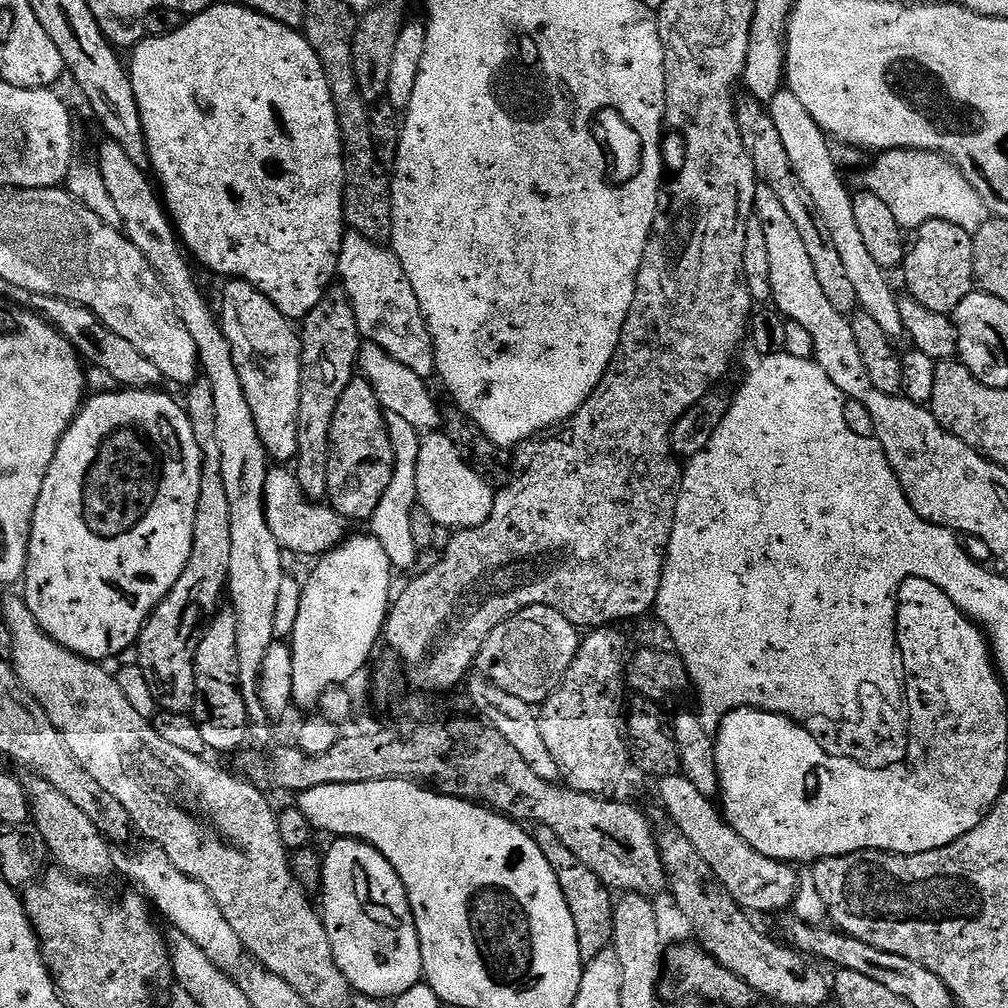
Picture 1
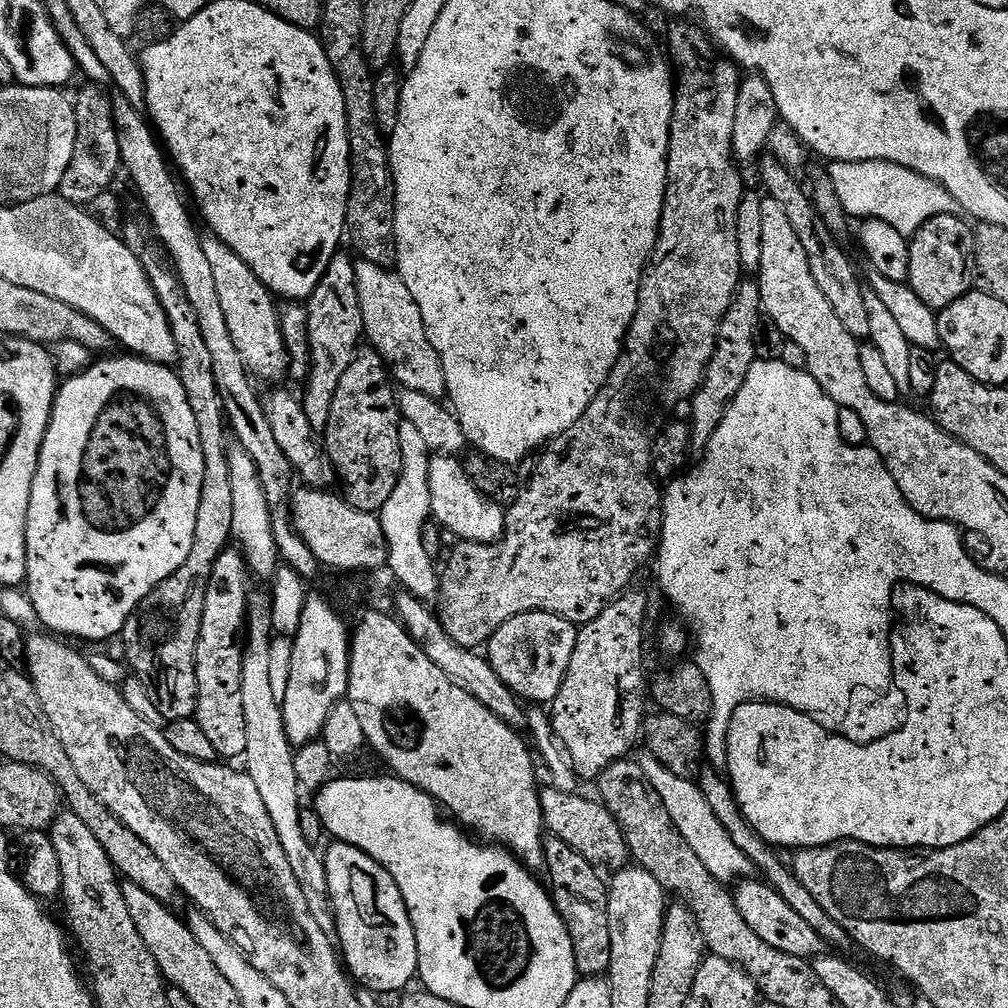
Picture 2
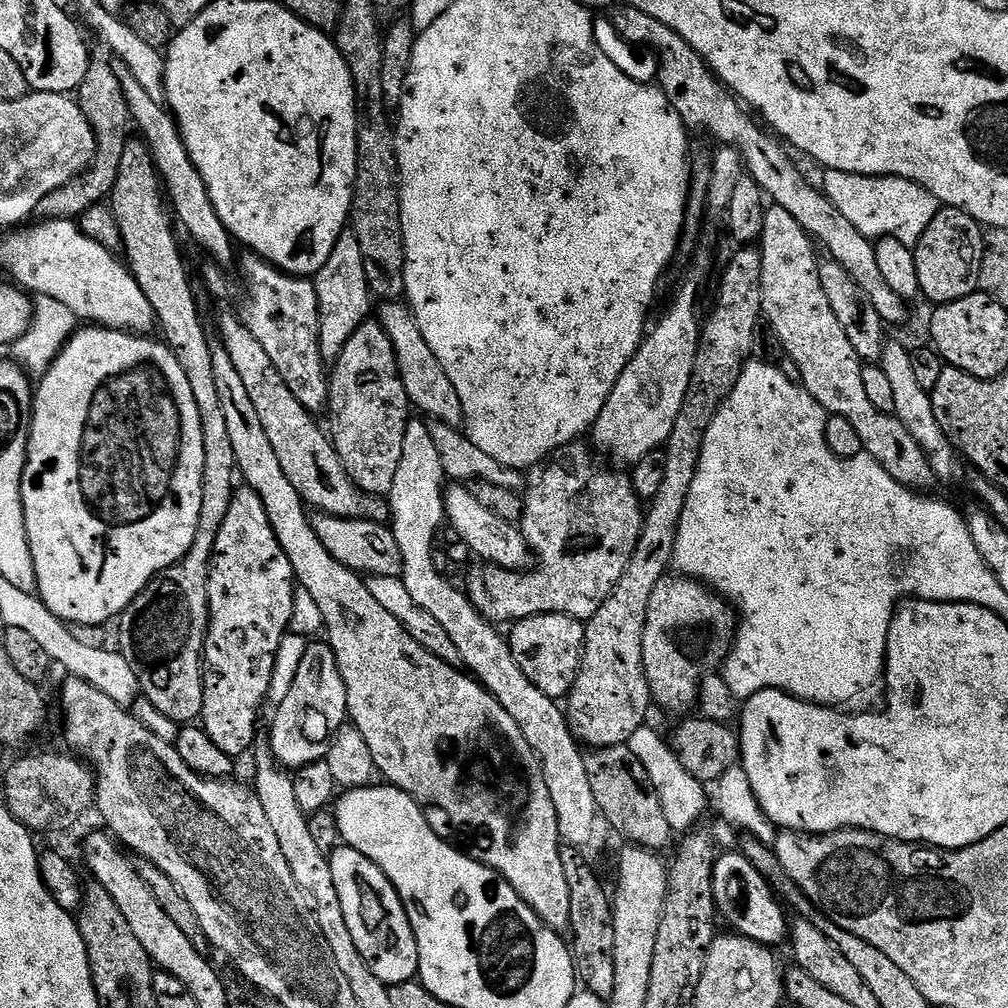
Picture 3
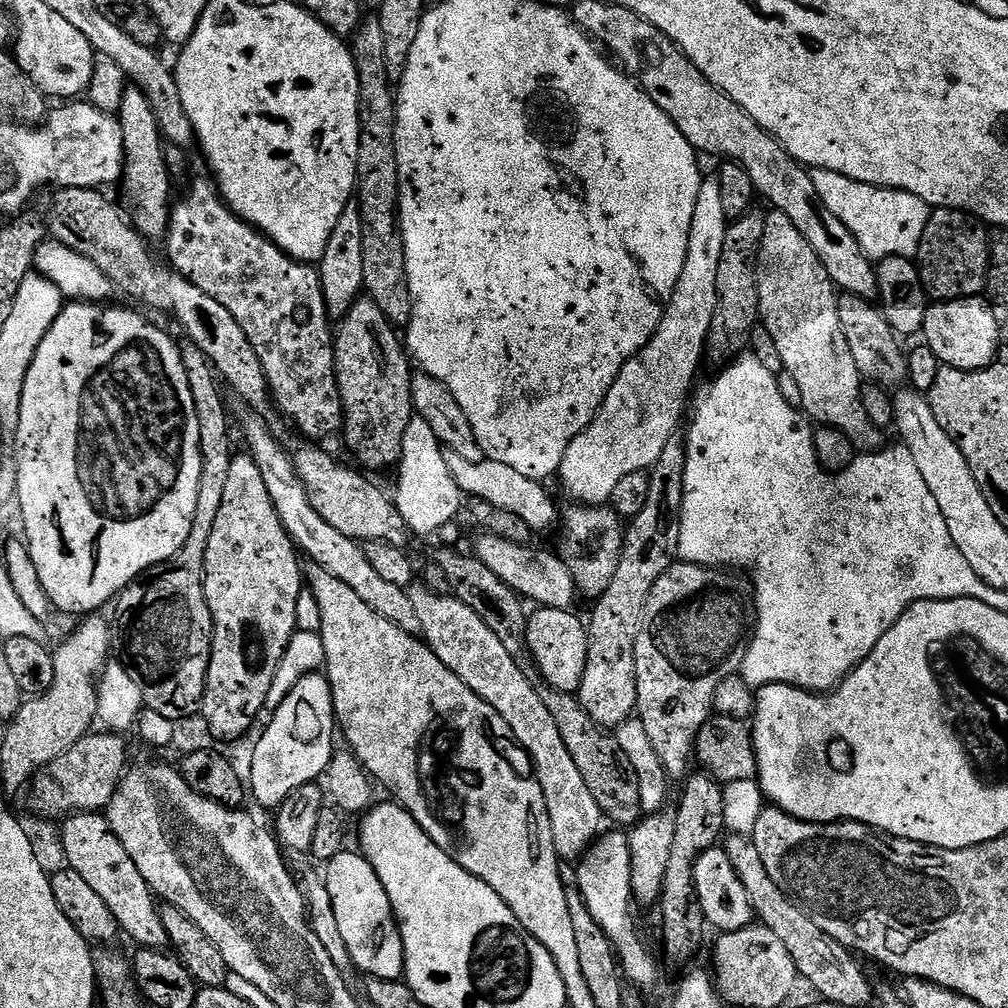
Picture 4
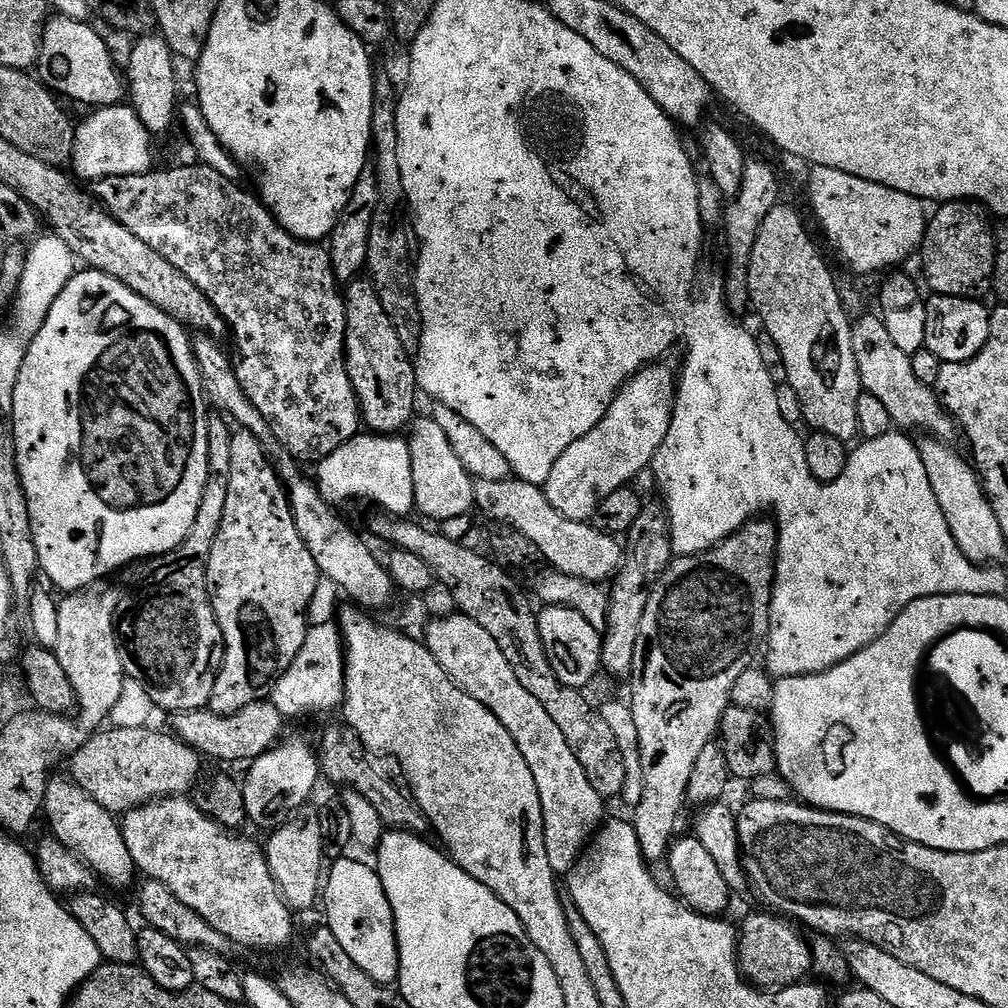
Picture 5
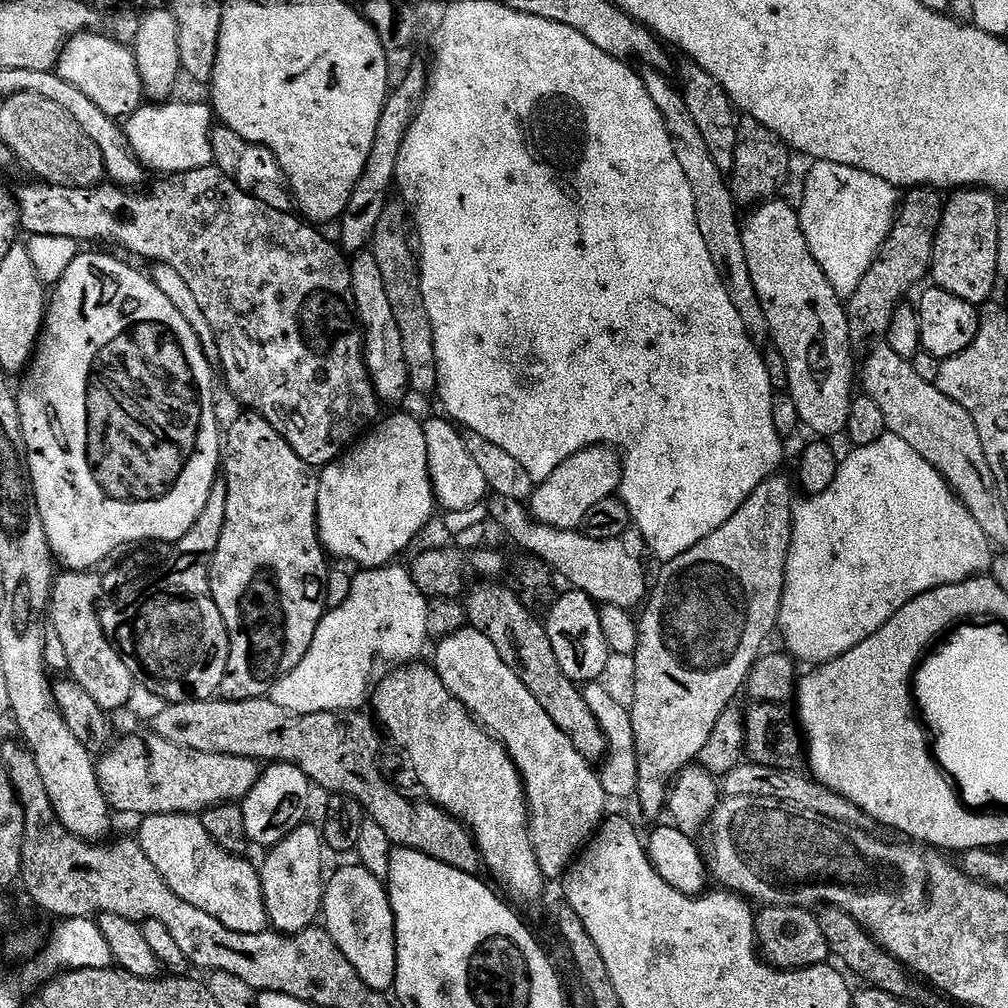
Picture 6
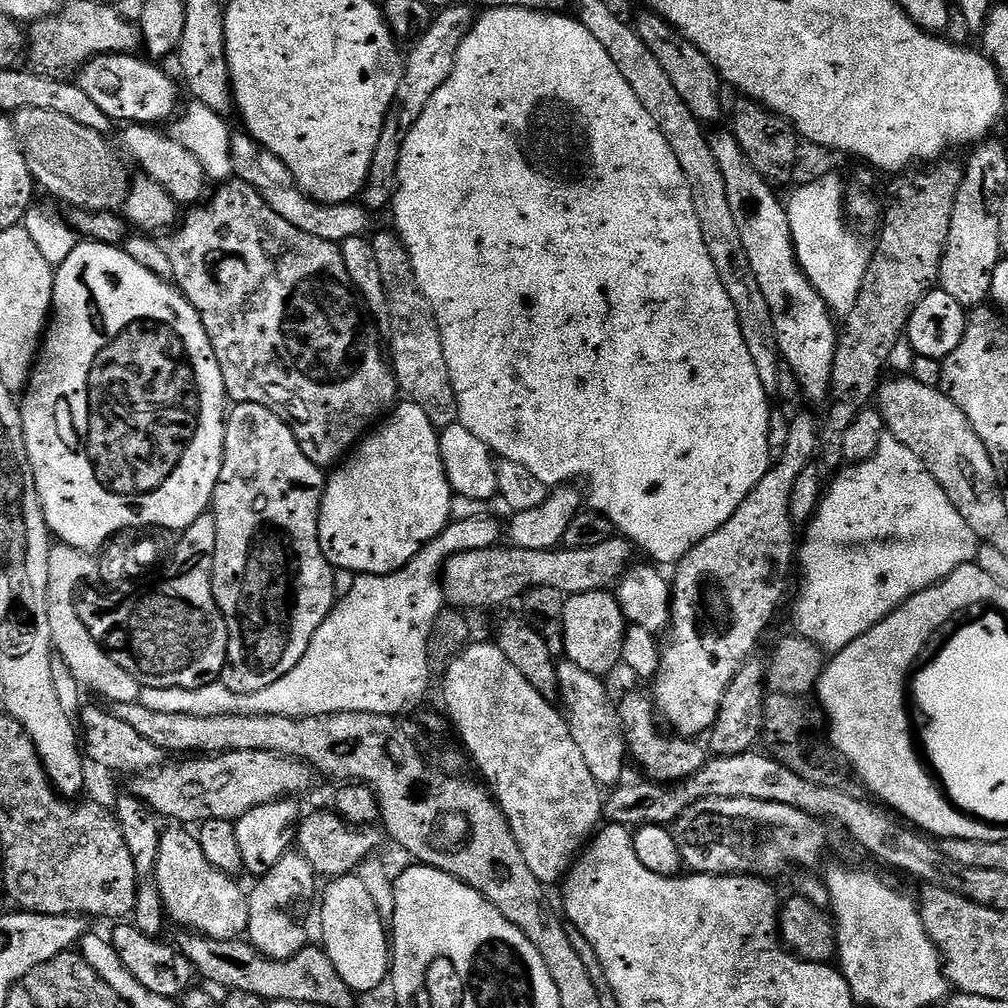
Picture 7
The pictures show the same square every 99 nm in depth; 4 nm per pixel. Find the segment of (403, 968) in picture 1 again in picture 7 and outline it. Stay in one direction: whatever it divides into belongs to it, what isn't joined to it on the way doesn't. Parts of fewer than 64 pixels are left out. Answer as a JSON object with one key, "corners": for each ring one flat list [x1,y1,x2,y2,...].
{"corners":[[356,874,337,876,329,879,327,884,328,889,322,892,324,909,320,912,322,947,352,993,374,990,390,976,390,932,386,921,370,898,365,883]]}

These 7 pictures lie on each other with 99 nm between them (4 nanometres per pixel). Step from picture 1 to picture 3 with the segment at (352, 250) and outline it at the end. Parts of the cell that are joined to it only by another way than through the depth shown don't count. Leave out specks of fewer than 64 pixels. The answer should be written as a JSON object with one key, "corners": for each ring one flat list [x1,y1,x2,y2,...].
{"corners":[[384,302,379,308,378,323,382,325,394,346,402,386,406,386,409,405,415,411,417,408,418,411,425,412,420,414,429,421,460,428,464,423,464,411,462,402,458,402,458,390,454,390,454,382,446,378,446,370,442,370,442,362,434,358,434,350,426,346,426,338,422,338,422,330,418,330,418,322,412,316,411,308,404,302]]}

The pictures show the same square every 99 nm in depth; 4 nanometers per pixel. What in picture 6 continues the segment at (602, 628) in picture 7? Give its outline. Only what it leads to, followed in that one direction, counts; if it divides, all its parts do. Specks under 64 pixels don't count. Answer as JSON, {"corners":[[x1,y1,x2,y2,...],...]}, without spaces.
{"corners":[[561,591,556,605,546,613,546,627,550,646,554,648,554,658,558,658,558,666,562,666,562,674,566,674,566,678,575,680,580,686,601,679,600,675,608,668,610,649,606,634,602,634,600,608,596,601,584,592]]}

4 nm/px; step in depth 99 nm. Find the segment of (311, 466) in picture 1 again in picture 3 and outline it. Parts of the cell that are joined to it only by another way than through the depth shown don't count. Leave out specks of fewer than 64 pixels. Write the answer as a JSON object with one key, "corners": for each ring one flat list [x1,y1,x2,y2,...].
{"corners":[[345,230,334,242,334,250,330,250,330,258,326,258,326,266,318,270,314,277,318,294,318,346,325,362,334,362,342,354,346,342,354,335,354,330,369,319,374,297,368,291,368,275,362,262,362,246,358,246,358,238,350,230]]}

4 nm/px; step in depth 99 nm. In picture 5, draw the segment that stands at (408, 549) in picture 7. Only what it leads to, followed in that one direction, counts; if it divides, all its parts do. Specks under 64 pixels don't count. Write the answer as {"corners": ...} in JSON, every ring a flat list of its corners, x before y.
{"corners":[[361,434,338,446,334,454,315,465,314,483,325,502,341,506,347,500,365,500,377,504,381,513,404,518,416,507,414,466,410,464,410,446,400,434]]}

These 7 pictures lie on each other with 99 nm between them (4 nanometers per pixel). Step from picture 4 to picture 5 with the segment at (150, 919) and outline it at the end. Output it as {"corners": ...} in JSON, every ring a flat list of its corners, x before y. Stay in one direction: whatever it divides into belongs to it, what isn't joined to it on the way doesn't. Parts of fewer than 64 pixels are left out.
{"corners":[[56,774,49,779,44,799,42,816,45,821,48,819,48,824,52,827,49,828,51,835,55,836,58,842,62,842,66,850,73,852,86,867,91,868,99,879,101,876,110,887,120,888,123,884,130,883,135,876,138,876,138,869,134,858,130,858,130,850,126,850,126,838,121,821,113,813,98,806,98,802,94,802,94,798,90,798,90,794,86,794,86,790,82,790,82,786,78,786,75,780,64,776]]}

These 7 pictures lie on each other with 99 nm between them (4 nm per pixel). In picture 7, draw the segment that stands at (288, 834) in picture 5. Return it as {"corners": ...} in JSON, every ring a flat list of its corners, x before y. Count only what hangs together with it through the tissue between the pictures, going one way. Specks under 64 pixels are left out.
{"corners":[[292,850,285,856,278,857,276,865,267,872,268,869,255,881,256,889,248,892,246,939,272,960,285,960,309,947,308,928,304,925,308,920,308,912,304,907,315,896,317,899,318,877,299,850]]}

